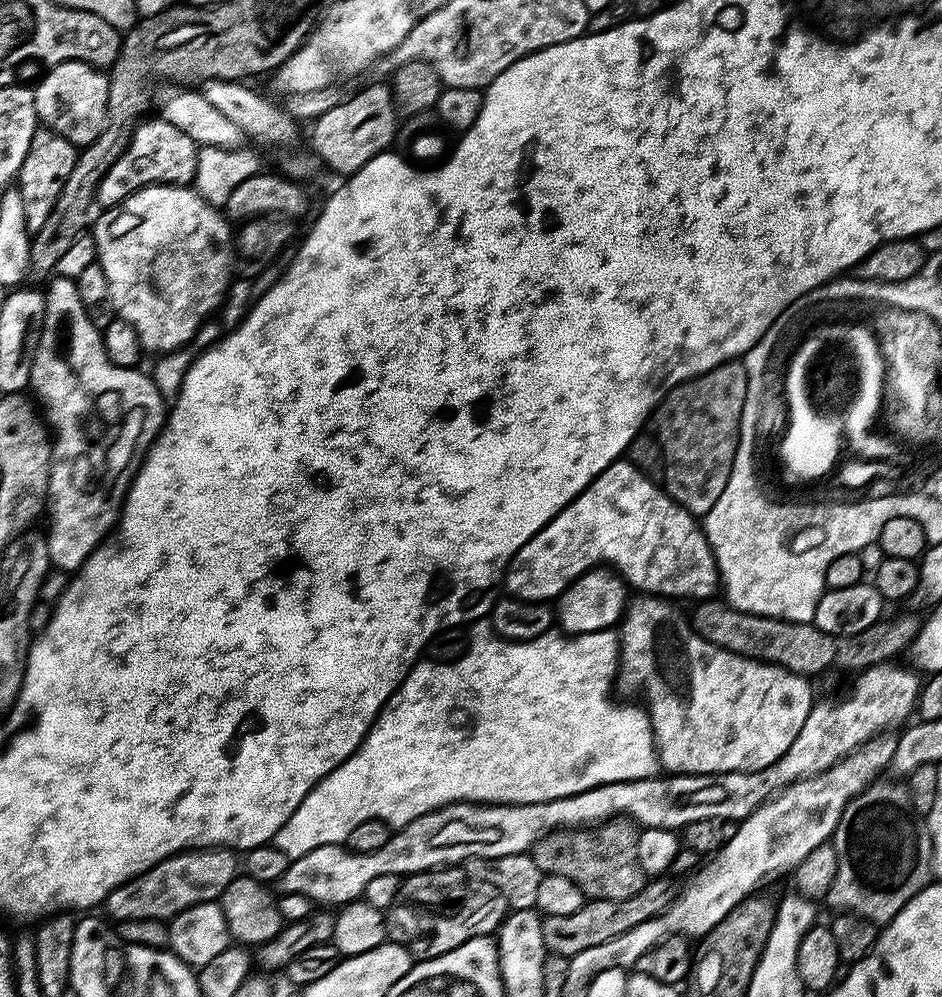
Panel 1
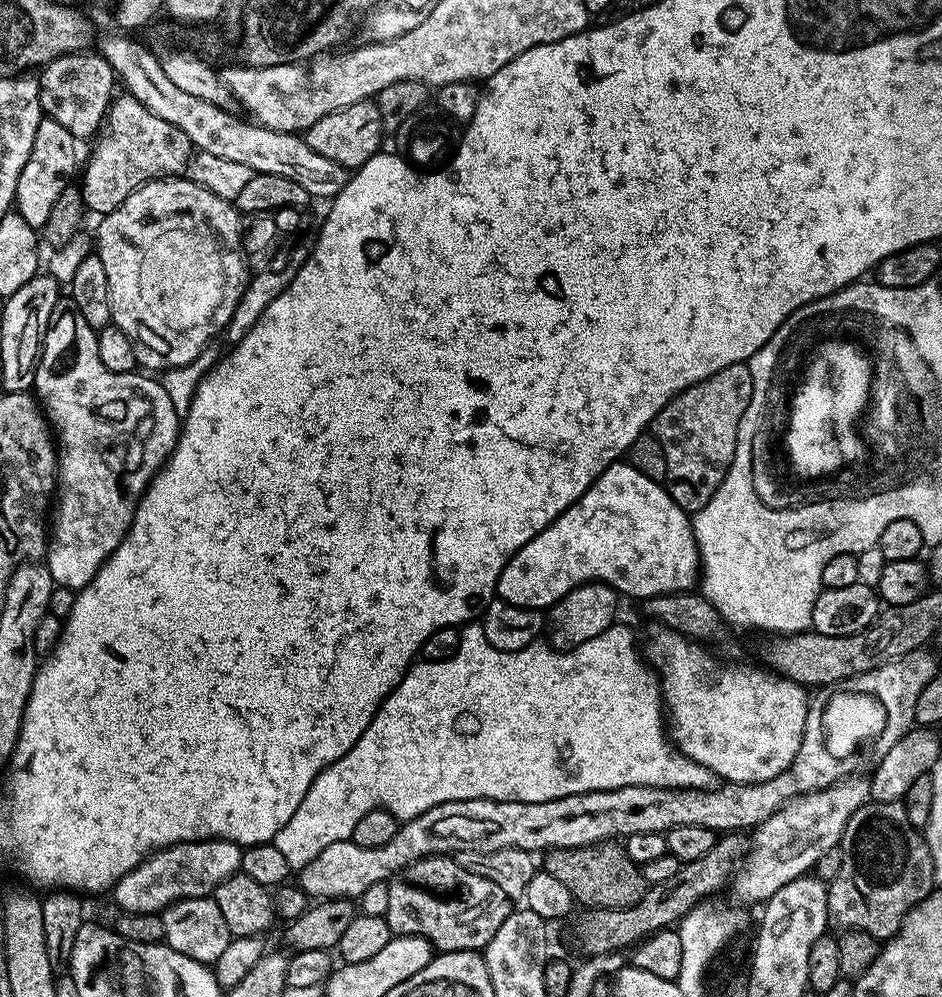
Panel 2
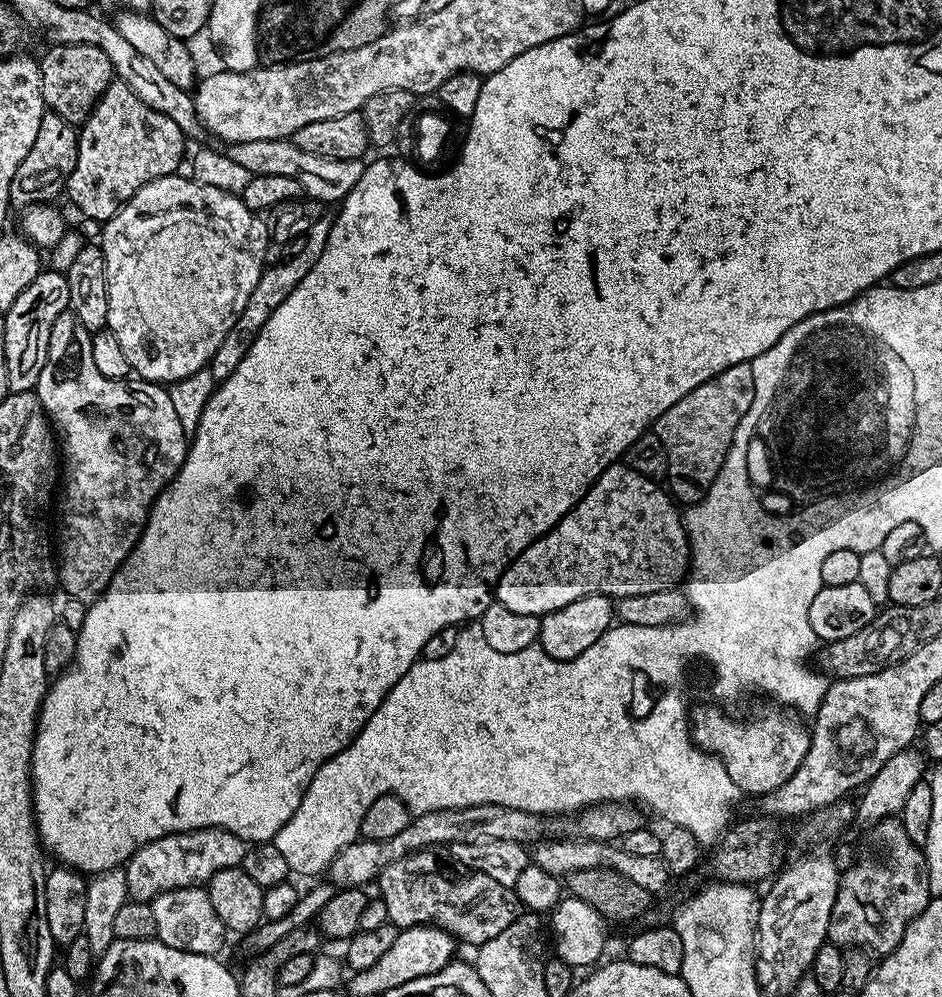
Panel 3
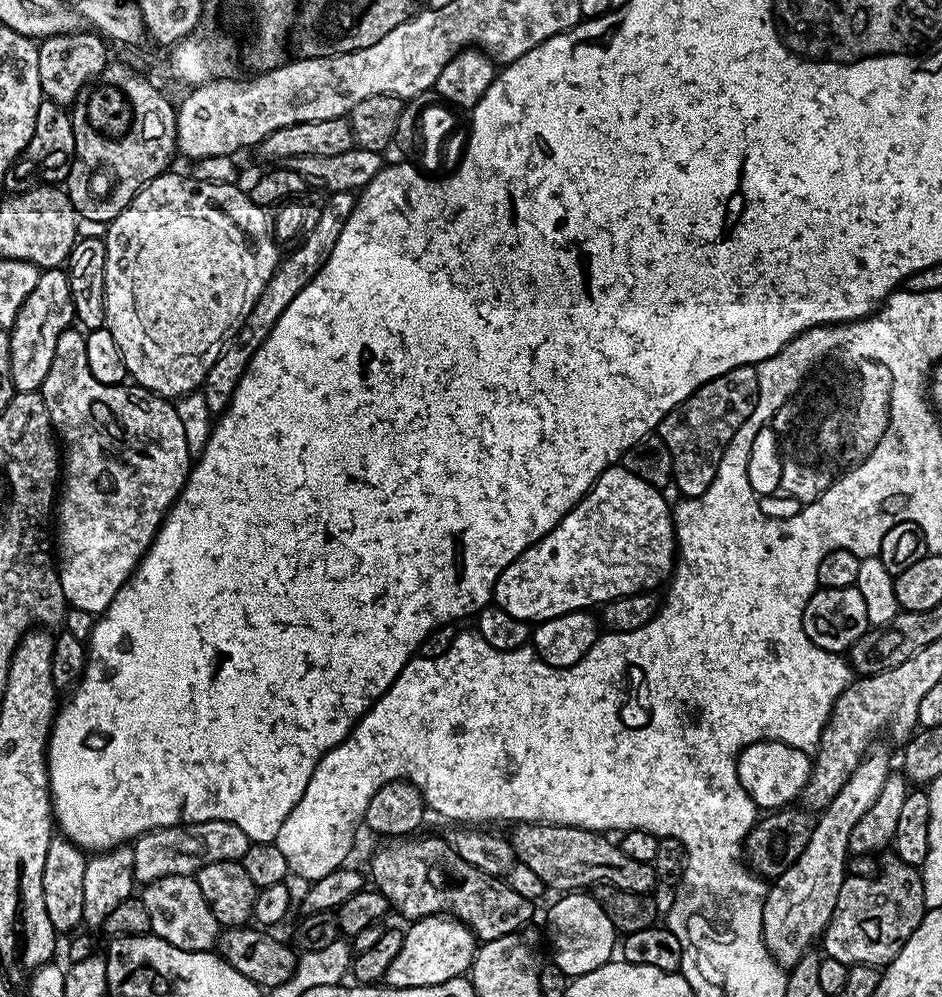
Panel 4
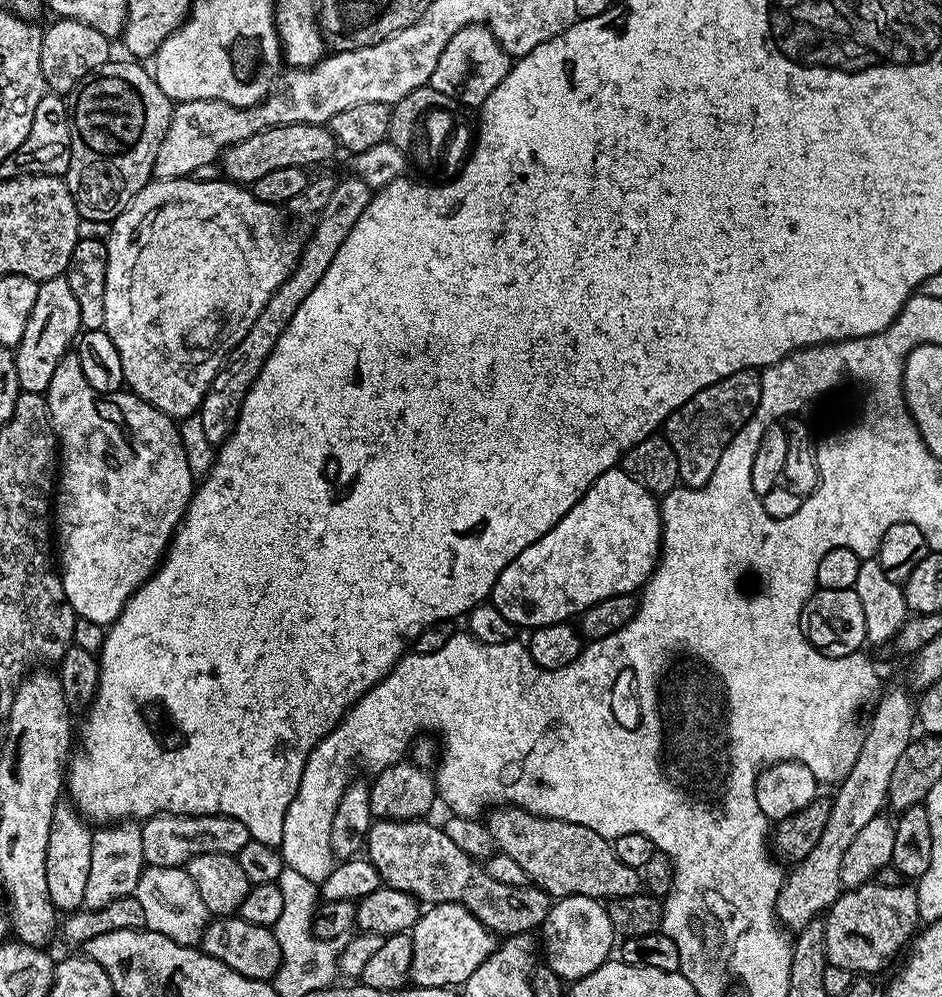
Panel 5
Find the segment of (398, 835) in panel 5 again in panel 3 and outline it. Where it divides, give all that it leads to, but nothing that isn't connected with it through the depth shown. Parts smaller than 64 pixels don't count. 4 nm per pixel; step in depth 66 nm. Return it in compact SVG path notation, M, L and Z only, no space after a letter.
M443 851L412 852L406 858L398 858L398 862L390 862L390 866L380 872L378 896L386 904L387 923L396 925L397 929L413 928L419 924L438 928L440 920L450 920L448 933L461 945L479 946L490 942L490 938L498 938L498 934L502 934L521 911L522 905L516 899L515 891L504 888L502 882L494 882L494 878L486 878L486 874L478 874L476 882L460 884L440 878L438 872L442 866L454 866L451 855L440 852Z

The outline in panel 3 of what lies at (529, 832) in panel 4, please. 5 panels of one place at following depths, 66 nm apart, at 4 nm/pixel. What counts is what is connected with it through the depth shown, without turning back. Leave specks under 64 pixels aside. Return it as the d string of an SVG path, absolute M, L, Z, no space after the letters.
M545 838L531 849L530 856L538 866L542 866L542 870L546 870L546 874L554 874L555 876L566 878L572 872L608 868L611 872L617 872L626 878L630 878L630 882L642 886L642 890L653 894L659 894L664 886L672 880L669 868L661 855L649 857L646 855L630 854L624 851L623 847L602 840Z

